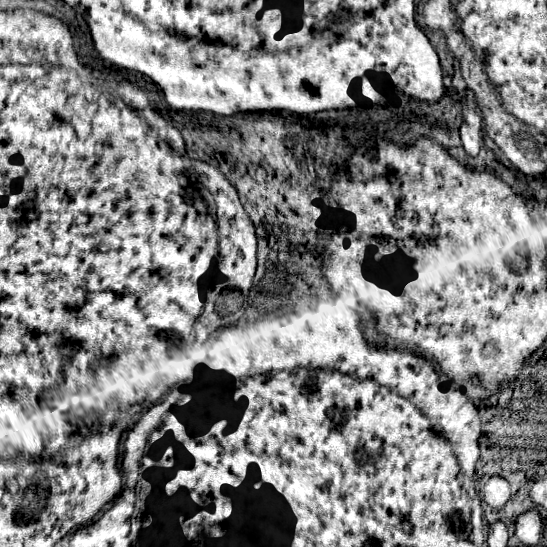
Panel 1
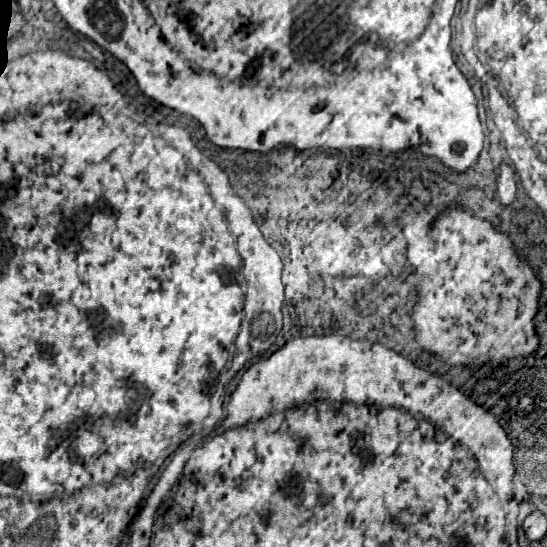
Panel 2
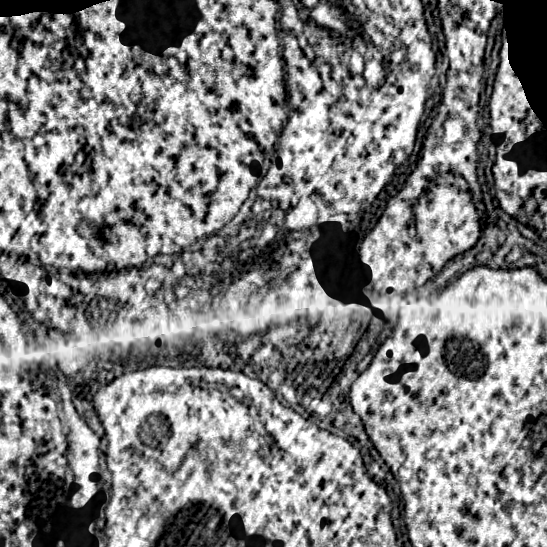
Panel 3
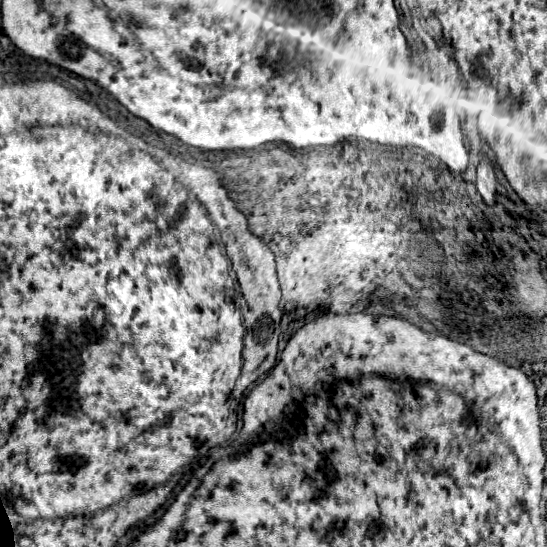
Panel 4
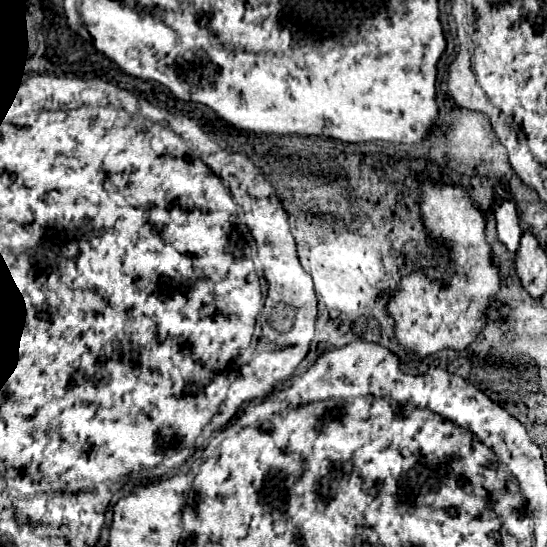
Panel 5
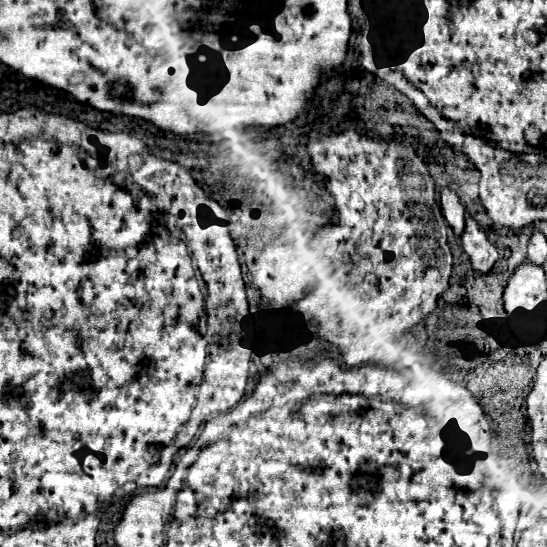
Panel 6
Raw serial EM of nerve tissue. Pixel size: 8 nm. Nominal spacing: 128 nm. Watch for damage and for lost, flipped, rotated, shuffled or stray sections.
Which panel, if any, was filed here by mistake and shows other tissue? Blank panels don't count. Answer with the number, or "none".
3

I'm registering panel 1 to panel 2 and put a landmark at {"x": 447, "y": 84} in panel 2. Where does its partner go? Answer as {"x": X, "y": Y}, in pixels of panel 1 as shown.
{"x": 411, "y": 56}

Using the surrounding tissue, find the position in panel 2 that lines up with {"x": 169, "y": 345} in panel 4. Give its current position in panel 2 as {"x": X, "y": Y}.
{"x": 163, "y": 321}

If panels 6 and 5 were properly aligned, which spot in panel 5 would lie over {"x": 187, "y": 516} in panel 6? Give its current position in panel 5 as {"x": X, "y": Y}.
{"x": 211, "y": 510}

